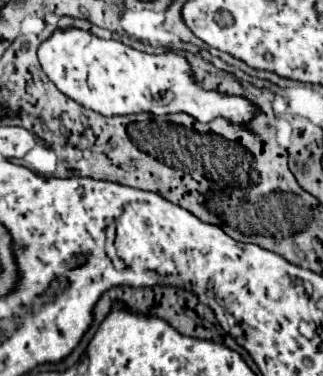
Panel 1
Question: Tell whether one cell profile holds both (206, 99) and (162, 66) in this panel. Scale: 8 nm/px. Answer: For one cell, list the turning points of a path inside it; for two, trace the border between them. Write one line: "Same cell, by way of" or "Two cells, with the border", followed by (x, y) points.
Same cell, by way of (183, 84)

